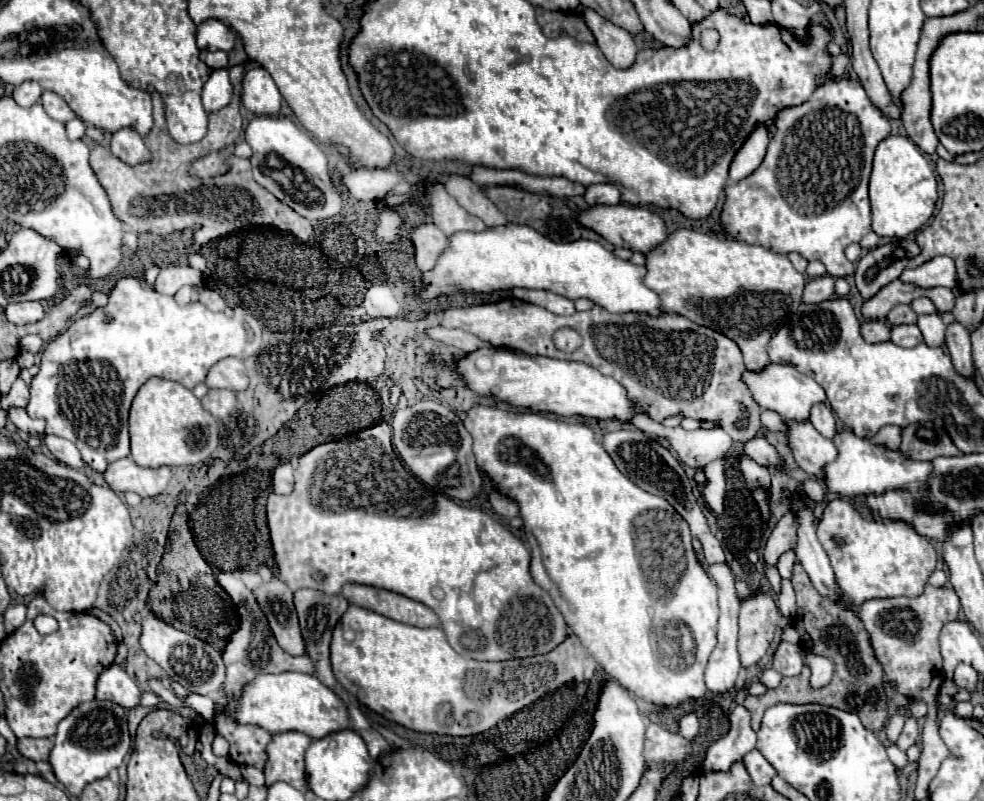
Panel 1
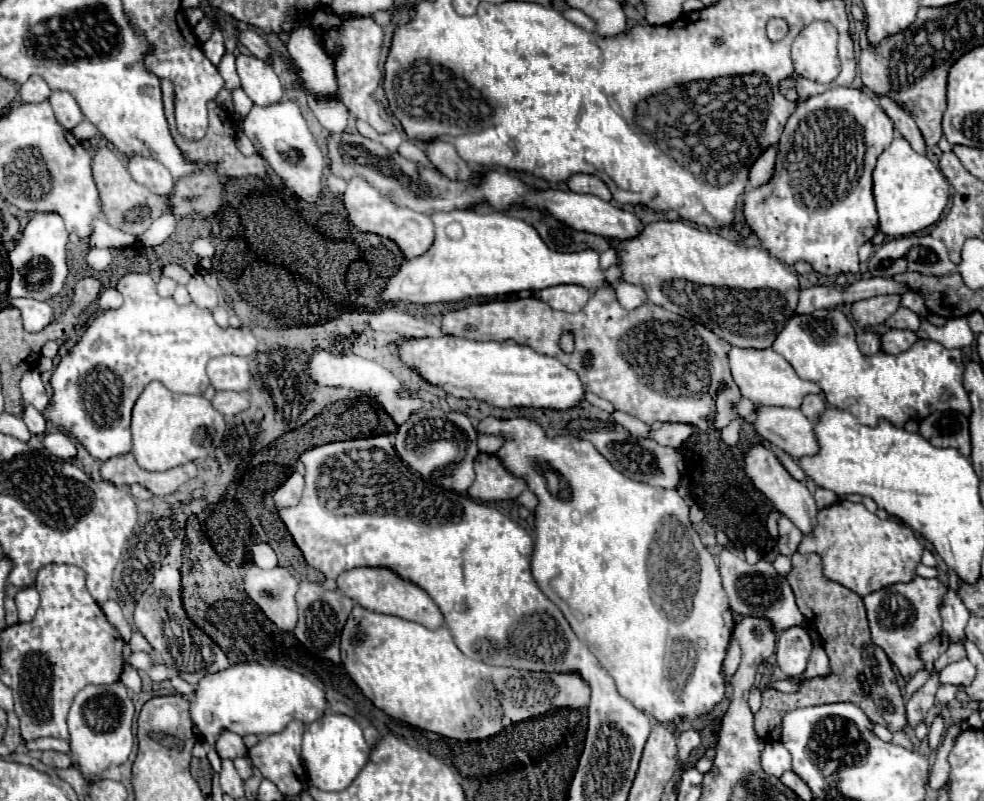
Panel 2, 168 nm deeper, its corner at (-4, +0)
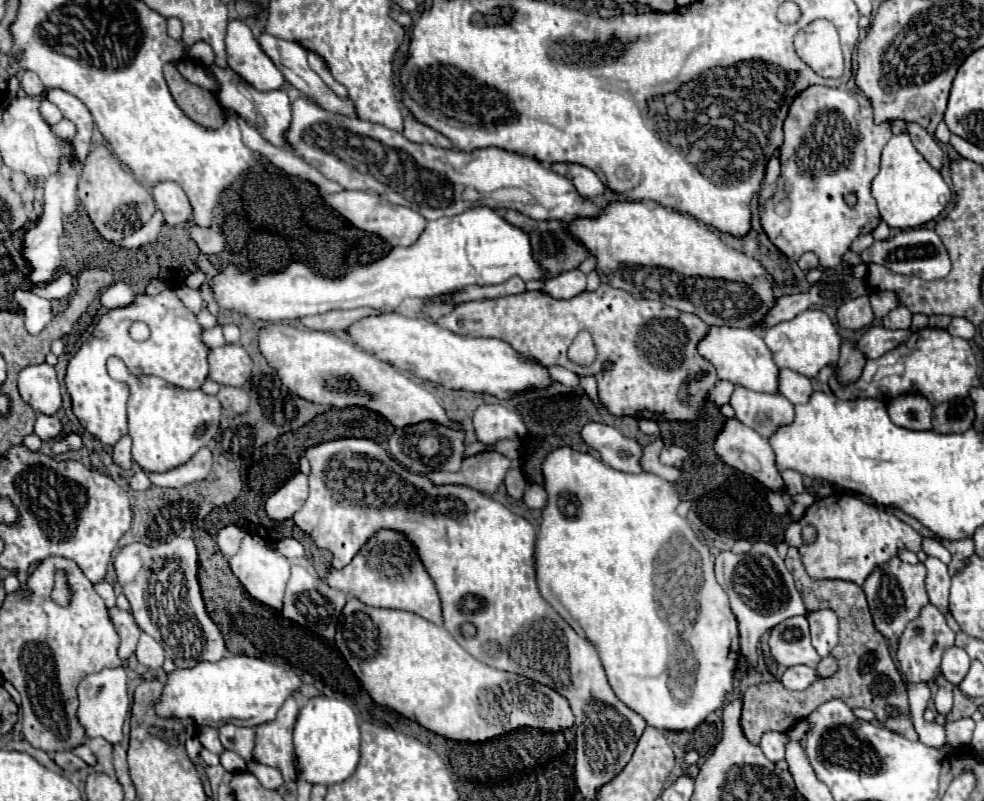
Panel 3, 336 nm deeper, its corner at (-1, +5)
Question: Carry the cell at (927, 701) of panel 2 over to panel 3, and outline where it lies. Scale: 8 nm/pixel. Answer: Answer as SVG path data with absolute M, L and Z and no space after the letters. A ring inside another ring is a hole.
M932 603L922 607L918 619L912 619L898 639L896 657L898 657L898 663L900 663L900 669L906 681L908 683L932 681L938 675L942 653L952 645L954 645L954 631L948 627L944 615Z

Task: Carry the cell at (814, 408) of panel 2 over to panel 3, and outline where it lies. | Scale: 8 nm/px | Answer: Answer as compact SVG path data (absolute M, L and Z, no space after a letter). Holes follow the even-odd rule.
M780 369L778 371L778 393L784 395L790 403L806 403L812 395L812 385L810 379L804 375L798 375L796 371L790 369Z

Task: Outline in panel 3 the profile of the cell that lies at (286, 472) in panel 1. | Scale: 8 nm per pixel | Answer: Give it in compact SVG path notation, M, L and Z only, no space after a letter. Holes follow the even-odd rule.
M304 473L294 475L284 487L272 493L266 501L266 515L274 521L292 519L308 497L308 477Z

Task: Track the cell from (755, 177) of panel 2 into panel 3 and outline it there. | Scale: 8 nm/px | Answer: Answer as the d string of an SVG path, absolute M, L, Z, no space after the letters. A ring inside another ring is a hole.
M772 157L772 159L768 161L768 167L766 167L764 183L776 183L778 177L780 177L780 161L778 161L778 157Z

